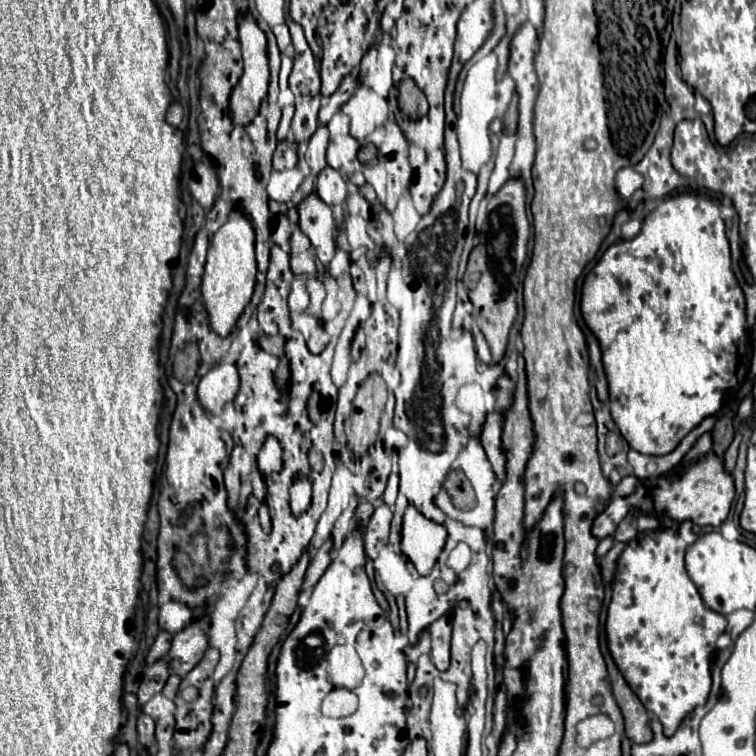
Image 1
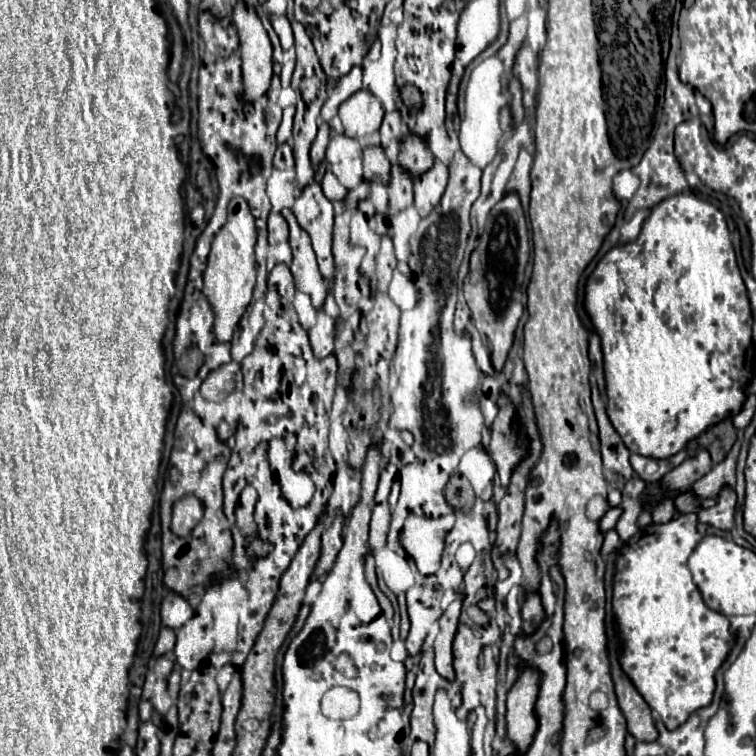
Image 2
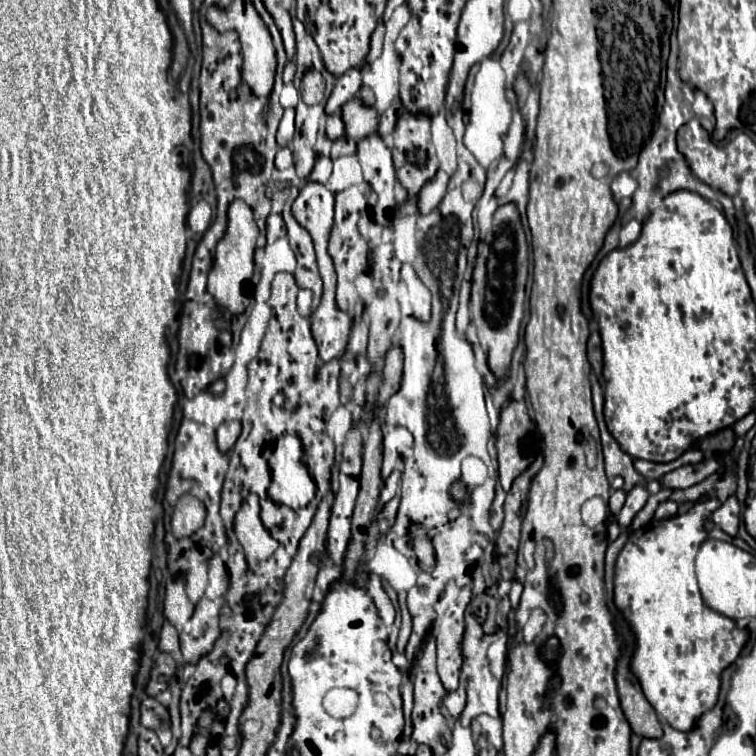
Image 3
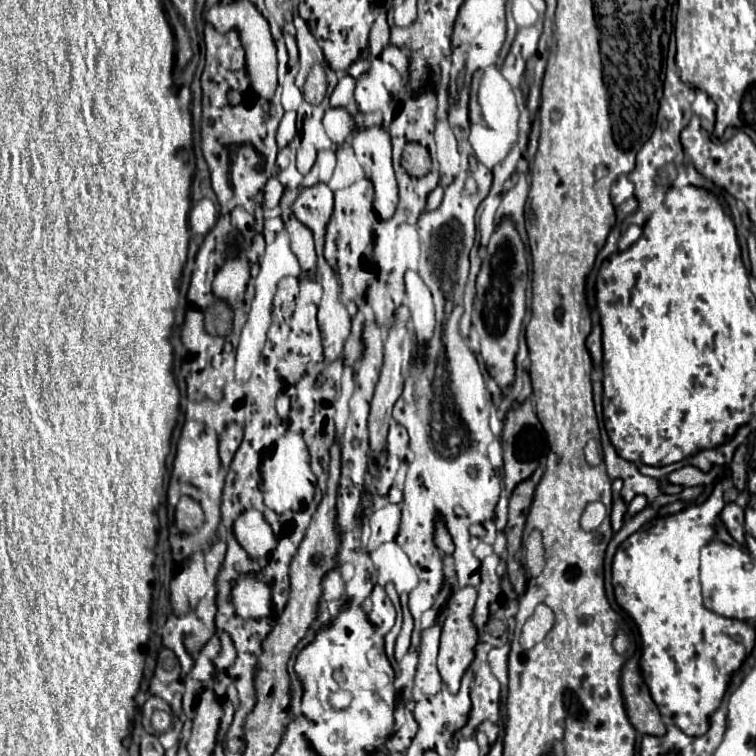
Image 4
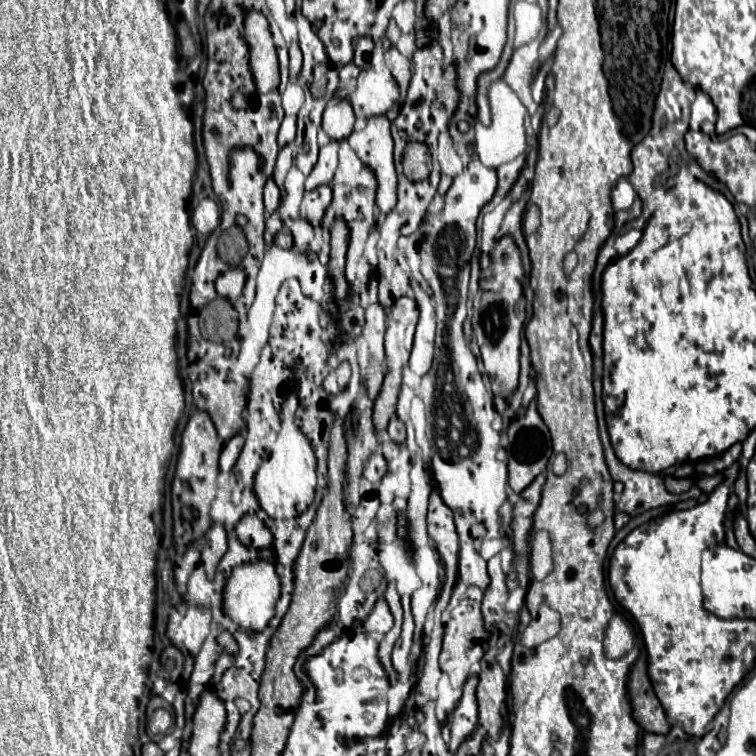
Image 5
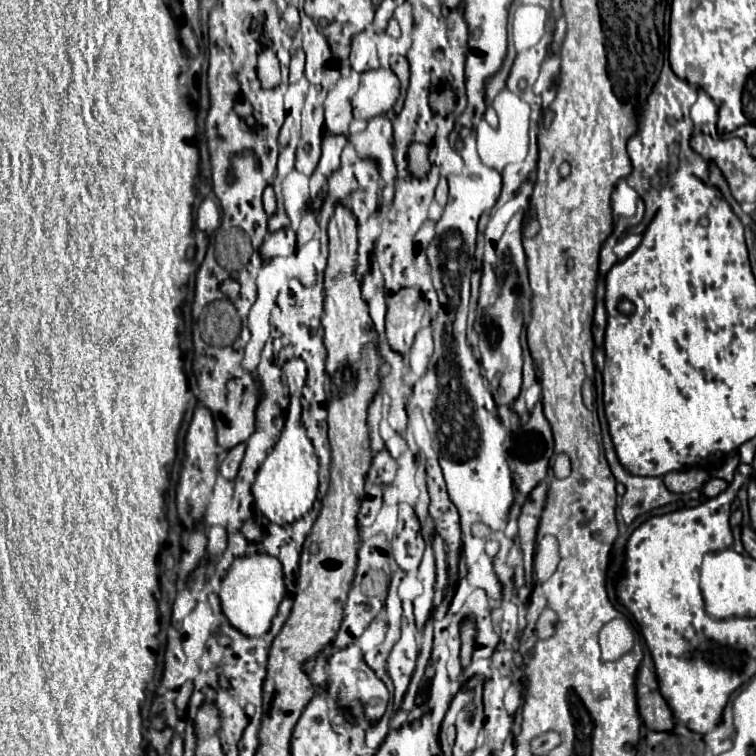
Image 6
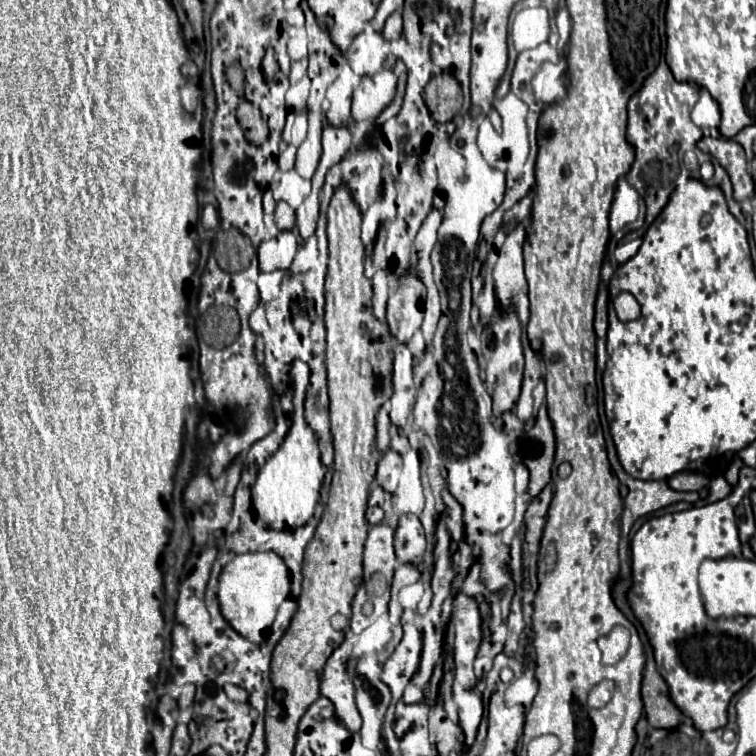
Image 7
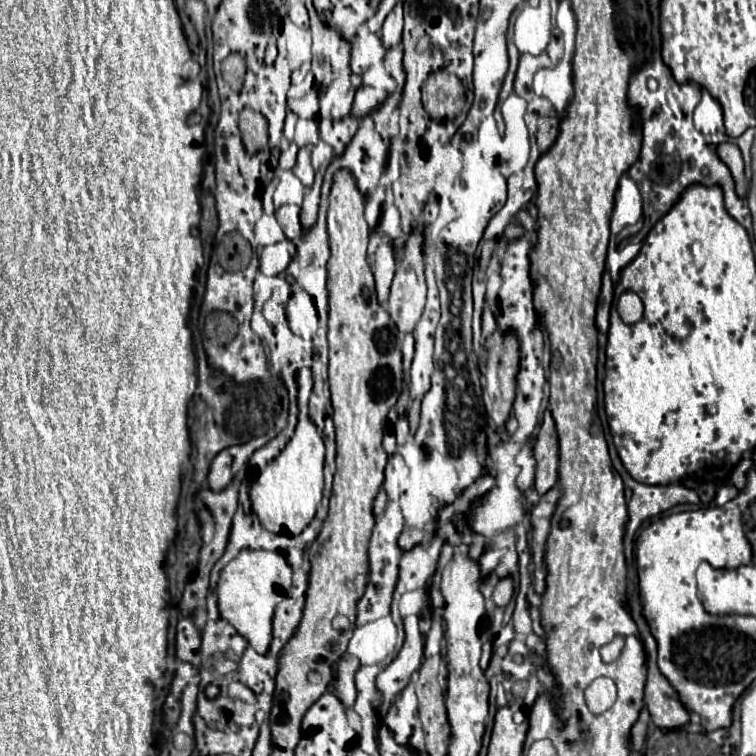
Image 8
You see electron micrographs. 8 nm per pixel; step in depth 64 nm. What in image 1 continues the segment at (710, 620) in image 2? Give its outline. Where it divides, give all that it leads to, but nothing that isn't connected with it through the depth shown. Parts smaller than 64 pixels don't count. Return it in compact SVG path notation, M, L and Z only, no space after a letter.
M692 522L674 524L668 530L640 532L630 540L616 562L616 574L612 580L612 602L606 616L606 638L610 654L636 692L647 711L658 716L664 726L664 736L672 736L684 716L696 706L706 704L712 678L710 662L716 652L716 638L726 630L726 616L704 606L694 582L684 568L684 552L696 540Z

